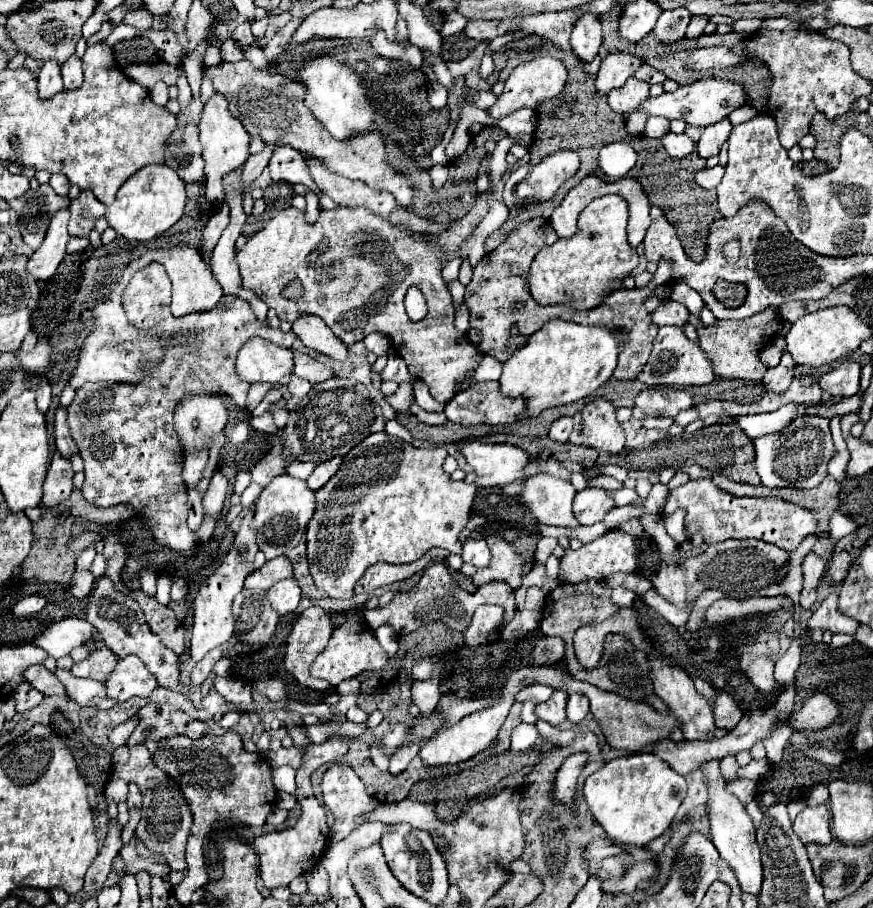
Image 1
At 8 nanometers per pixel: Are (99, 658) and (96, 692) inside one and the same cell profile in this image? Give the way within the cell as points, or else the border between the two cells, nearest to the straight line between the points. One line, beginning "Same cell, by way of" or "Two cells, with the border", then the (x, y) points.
Two cells, with the border (70, 670), (72, 675), (74, 675), (75, 677), (90, 678), (95, 679), (96, 681), (105, 682)

